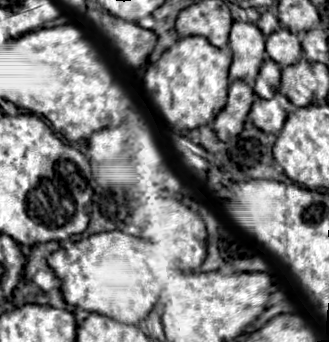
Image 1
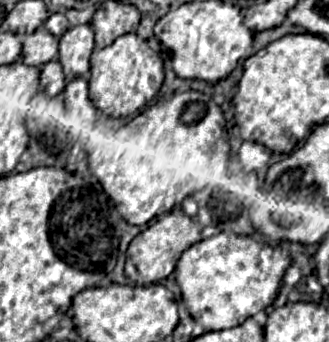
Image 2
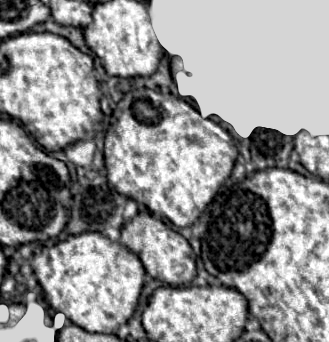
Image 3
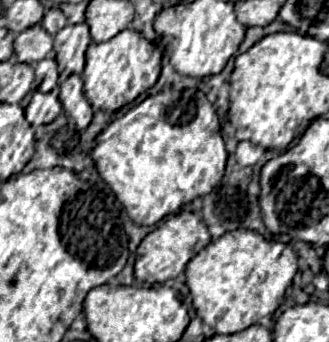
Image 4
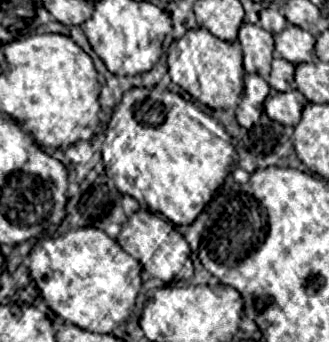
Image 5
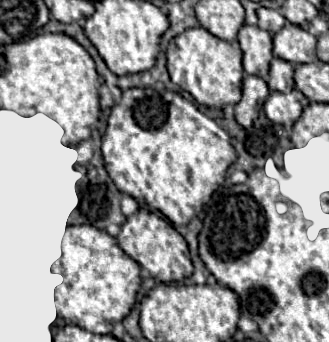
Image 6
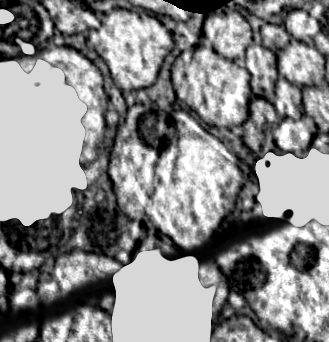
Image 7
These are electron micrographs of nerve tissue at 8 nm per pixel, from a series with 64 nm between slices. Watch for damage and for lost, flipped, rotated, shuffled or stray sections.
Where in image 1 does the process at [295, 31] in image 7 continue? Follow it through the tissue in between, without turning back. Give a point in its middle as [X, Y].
[297, 12]

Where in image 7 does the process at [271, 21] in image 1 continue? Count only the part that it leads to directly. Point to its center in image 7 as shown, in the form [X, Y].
[273, 36]

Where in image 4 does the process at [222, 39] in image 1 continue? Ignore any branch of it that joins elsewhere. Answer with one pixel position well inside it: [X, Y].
[107, 15]

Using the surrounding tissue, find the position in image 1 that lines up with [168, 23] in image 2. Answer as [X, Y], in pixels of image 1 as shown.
[136, 36]

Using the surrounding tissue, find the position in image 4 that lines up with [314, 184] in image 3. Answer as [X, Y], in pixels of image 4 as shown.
[14, 184]

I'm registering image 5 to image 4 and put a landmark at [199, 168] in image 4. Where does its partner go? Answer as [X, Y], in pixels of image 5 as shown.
[129, 168]

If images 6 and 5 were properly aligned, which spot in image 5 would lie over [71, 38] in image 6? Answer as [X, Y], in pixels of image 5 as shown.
[71, 38]

